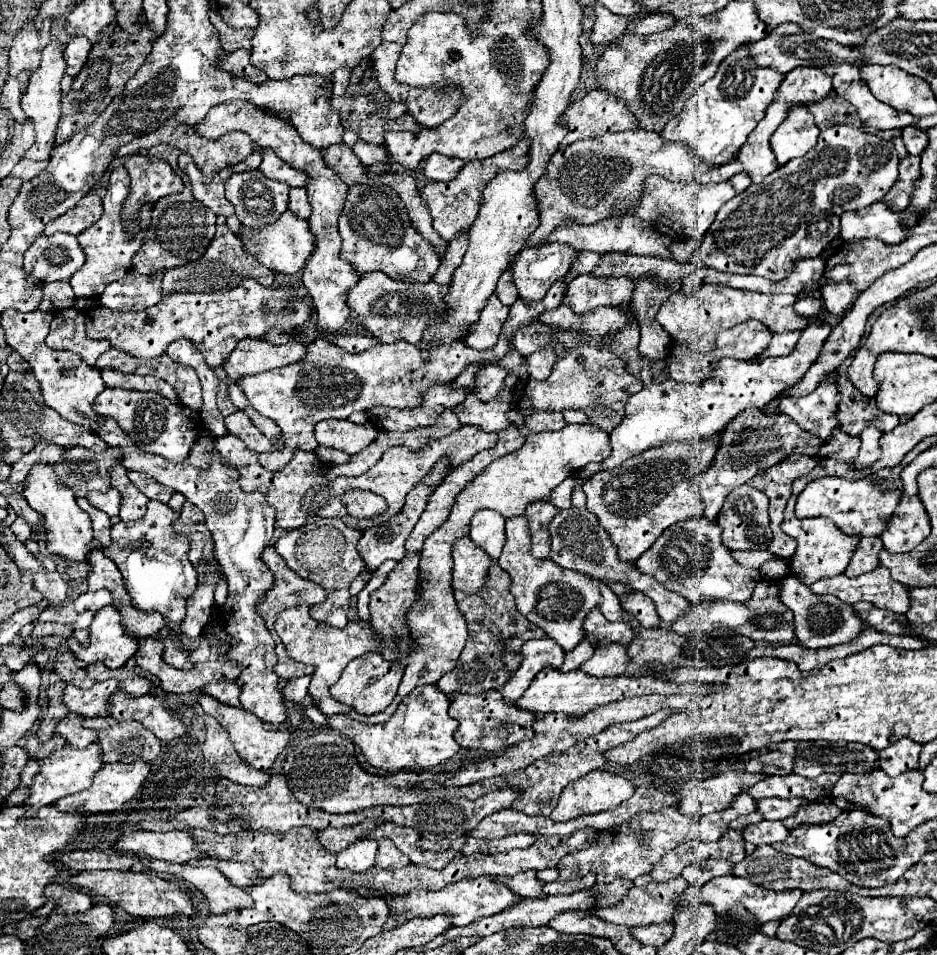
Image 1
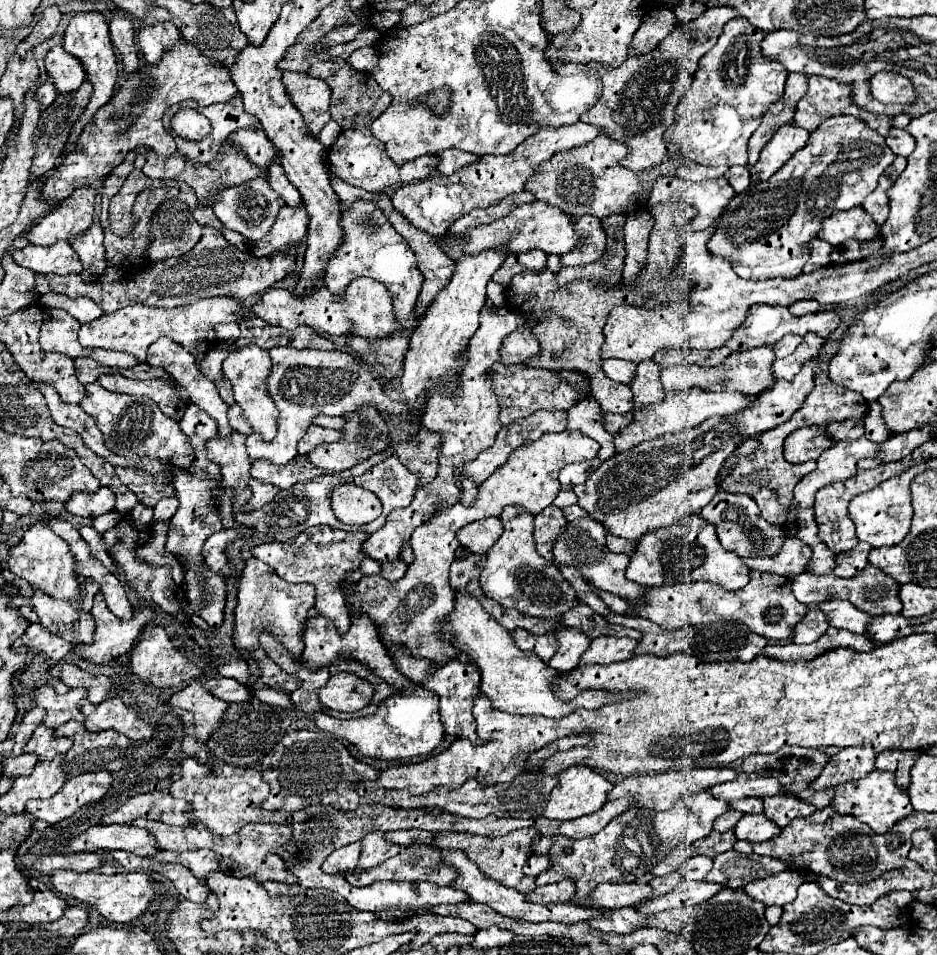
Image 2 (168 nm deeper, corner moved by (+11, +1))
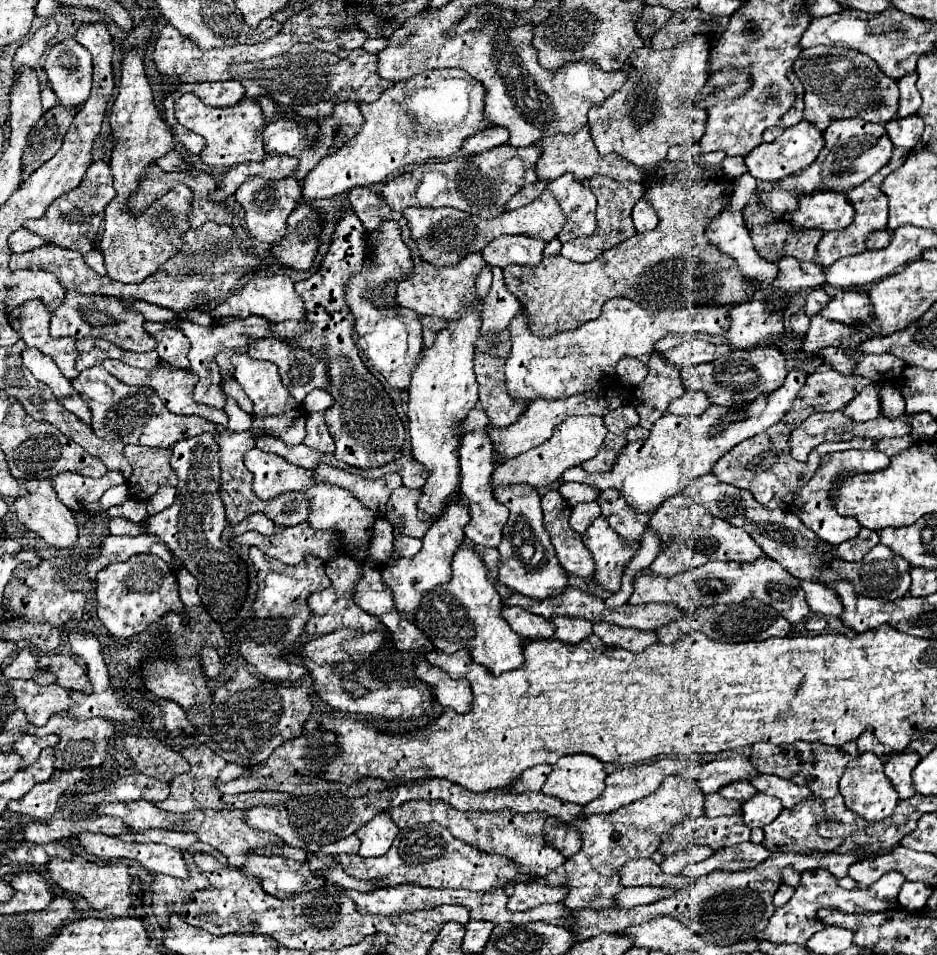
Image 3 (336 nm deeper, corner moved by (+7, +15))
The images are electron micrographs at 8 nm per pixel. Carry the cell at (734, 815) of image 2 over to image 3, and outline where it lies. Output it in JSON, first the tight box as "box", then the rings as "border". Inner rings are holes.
{"box":[706,793,740,817],"border":[[[720,793],[706,795],[706,815],[708,815],[708,817],[718,817],[718,815],[736,813],[736,809],[740,809],[740,803],[738,803],[738,801],[728,801],[728,799],[724,799]]]}

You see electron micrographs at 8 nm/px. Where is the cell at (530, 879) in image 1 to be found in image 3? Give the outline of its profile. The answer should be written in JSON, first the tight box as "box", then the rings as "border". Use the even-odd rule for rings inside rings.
{"box":[388,801,566,877],"border":[[[406,801],[400,807],[390,807],[388,809],[392,821],[404,829],[406,823],[430,823],[436,821],[452,831],[452,835],[466,845],[476,847],[482,853],[496,853],[512,859],[518,863],[524,873],[536,873],[538,877],[546,877],[552,869],[564,865],[566,857],[562,857],[552,845],[546,845],[544,841],[544,821],[546,813],[532,811],[532,813],[512,813],[512,811],[458,811],[452,809],[450,803],[446,801]]]}

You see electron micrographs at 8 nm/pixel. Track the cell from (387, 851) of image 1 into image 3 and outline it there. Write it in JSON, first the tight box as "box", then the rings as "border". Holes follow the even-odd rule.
{"box":[354,813,398,857],"border":[[[378,813],[368,825],[364,825],[354,835],[362,841],[358,851],[360,857],[380,857],[392,847],[398,835],[398,827],[388,817],[388,813]]]}

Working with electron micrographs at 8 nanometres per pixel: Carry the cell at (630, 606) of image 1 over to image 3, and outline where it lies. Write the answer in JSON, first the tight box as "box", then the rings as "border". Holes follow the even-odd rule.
{"box":[582,517,640,593],"border":[[[598,517],[584,531],[582,541],[590,549],[596,563],[594,579],[602,589],[616,593],[620,589],[622,573],[640,549],[640,543],[626,543],[624,539],[620,539],[604,517]]]}

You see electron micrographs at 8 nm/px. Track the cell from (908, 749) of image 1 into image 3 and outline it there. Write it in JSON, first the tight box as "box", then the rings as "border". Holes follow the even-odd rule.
{"box":[884,753,920,799],"border":[[[890,753],[890,761],[884,765],[884,773],[892,781],[892,787],[900,793],[900,799],[910,799],[916,793],[910,775],[918,761],[920,757],[916,753]]]}

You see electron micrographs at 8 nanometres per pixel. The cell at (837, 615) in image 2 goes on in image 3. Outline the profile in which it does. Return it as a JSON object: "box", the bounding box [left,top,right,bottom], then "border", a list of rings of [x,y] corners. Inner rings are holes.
{"box":[800,581,842,617],"border":[[[802,581],[800,587],[804,589],[806,601],[814,613],[824,617],[838,617],[842,613],[840,599],[830,589],[824,589],[824,585],[814,581]]]}

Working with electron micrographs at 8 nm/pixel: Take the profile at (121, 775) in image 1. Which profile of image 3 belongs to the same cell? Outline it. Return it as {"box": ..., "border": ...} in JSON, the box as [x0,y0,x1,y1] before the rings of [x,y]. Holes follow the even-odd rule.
{"box":[8,771,86,819],"border":[[[60,771],[52,779],[34,785],[22,799],[8,803],[8,809],[34,819],[50,819],[56,811],[58,797],[74,787],[76,781],[84,779],[86,771]]]}

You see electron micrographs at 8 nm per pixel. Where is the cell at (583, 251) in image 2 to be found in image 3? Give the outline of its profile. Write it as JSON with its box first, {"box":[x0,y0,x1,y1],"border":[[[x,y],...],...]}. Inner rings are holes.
{"box":[548,173,596,243],"border":[[[572,173],[550,181],[548,189],[558,199],[566,223],[558,233],[558,241],[566,243],[574,237],[592,235],[596,231],[596,197]]]}

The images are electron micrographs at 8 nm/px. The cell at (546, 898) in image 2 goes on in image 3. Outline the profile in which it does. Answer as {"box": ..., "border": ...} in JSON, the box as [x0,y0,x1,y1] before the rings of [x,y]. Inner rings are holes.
{"box":[508,879,566,911],"border":[[[542,879],[536,885],[516,885],[508,891],[508,911],[528,911],[544,903],[562,903],[566,897],[566,887],[548,887]]]}

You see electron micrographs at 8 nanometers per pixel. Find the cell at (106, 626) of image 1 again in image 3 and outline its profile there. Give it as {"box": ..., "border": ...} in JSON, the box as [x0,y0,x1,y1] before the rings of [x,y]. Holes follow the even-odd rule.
{"box":[96,555,182,639],"border":[[[132,555],[128,561],[104,567],[96,577],[97,615],[110,635],[128,639],[166,613],[182,611],[176,573],[156,555]]]}

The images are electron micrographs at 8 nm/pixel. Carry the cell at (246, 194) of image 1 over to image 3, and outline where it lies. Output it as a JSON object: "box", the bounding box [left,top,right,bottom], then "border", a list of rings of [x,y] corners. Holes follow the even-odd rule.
{"box":[236,177,302,245],"border":[[[250,177],[240,189],[236,191],[236,201],[244,207],[246,211],[246,225],[248,231],[254,239],[268,243],[268,245],[278,245],[282,237],[286,235],[286,219],[288,215],[296,209],[298,201],[302,199],[302,187],[300,181],[264,181],[262,177]]]}

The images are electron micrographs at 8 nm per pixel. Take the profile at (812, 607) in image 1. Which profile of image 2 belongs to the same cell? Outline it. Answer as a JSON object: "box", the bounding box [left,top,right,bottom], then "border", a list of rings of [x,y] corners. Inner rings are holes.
{"box":[794,605,830,645],"border":[[[812,605],[812,607],[808,607],[804,619],[794,629],[794,643],[796,645],[816,643],[828,631],[828,627],[830,627],[830,623],[826,619],[826,613],[822,609],[818,609],[816,605]]]}

